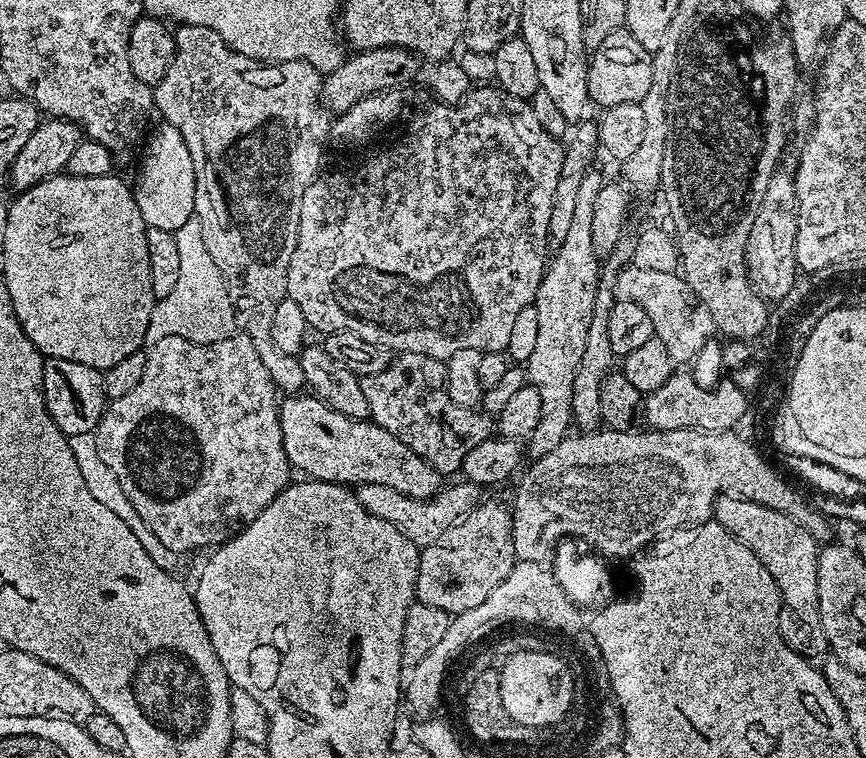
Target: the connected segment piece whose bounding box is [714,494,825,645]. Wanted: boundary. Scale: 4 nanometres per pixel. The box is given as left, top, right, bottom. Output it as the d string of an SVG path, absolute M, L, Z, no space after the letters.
M727 494L721 496L716 502L714 520L734 538L738 538L738 542L742 542L742 546L746 546L746 550L754 553L758 562L762 562L762 566L766 566L766 570L770 570L770 578L774 578L774 582L778 586L783 607L787 611L789 608L808 627L814 643L823 645L825 643L824 631L820 625L820 607L818 606L818 558L820 553L816 539L801 524L794 522L794 518L790 518L778 510L770 510L770 506L762 506L758 502L744 500L740 496Z

